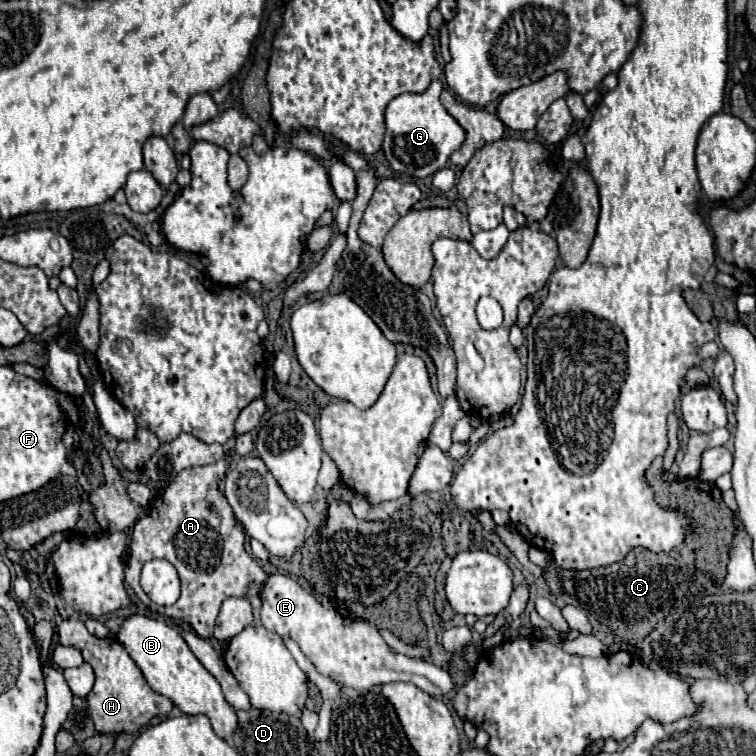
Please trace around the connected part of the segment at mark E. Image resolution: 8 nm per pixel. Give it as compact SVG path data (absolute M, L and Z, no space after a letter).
M278 572L268 576L262 586L260 600L260 624L280 636L290 636L300 646L304 656L314 664L318 674L330 676L342 686L368 692L374 686L384 686L390 682L412 682L434 698L454 692L454 682L444 668L394 652L370 620L358 618L356 624L346 626L336 610L322 604L314 592L304 590L288 574Z

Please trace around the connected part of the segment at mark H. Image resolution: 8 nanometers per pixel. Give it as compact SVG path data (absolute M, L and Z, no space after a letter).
M62 622L58 626L58 636L62 646L78 648L84 660L94 668L96 684L92 692L86 696L86 702L88 714L98 732L136 732L138 728L146 726L154 716L164 716L172 710L174 704L148 686L140 668L134 664L126 648L116 638L96 638L86 630L84 622Z

